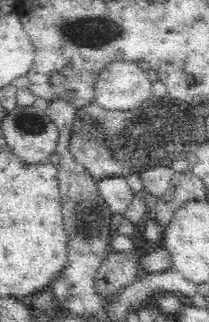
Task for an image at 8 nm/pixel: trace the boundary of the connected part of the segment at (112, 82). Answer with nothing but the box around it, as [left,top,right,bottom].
[94,61,152,111]

